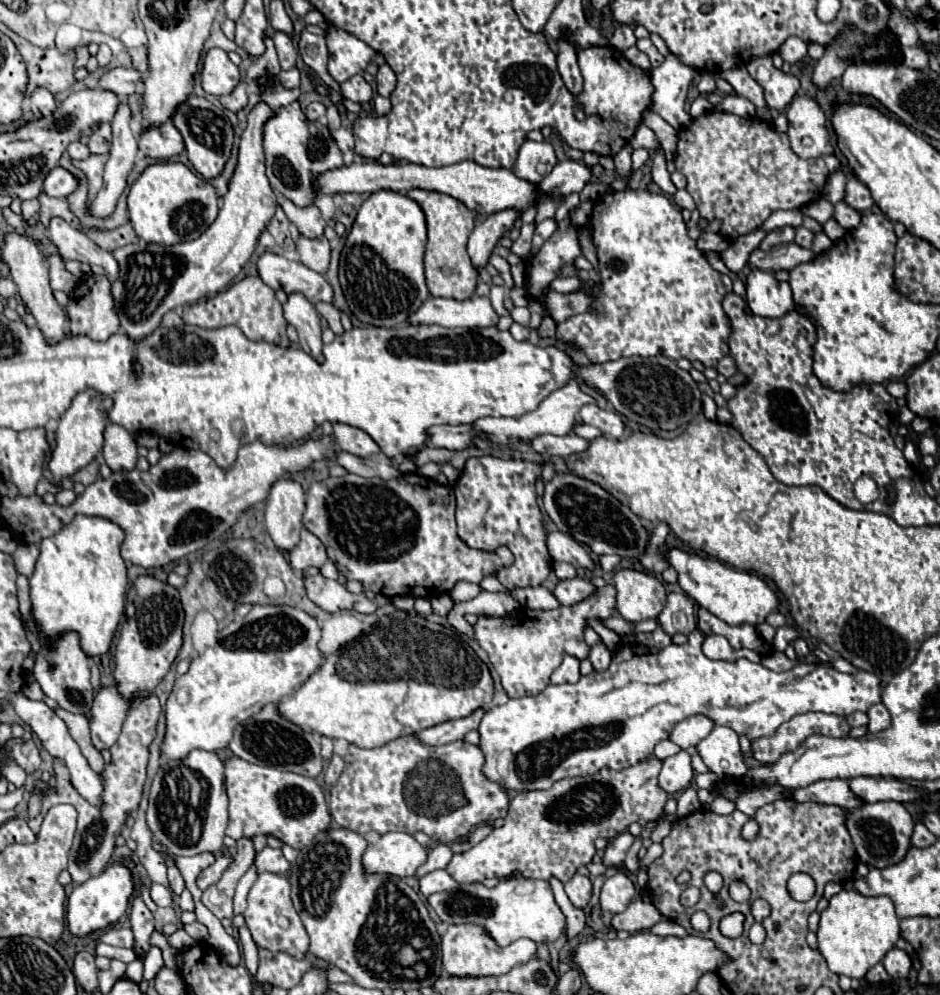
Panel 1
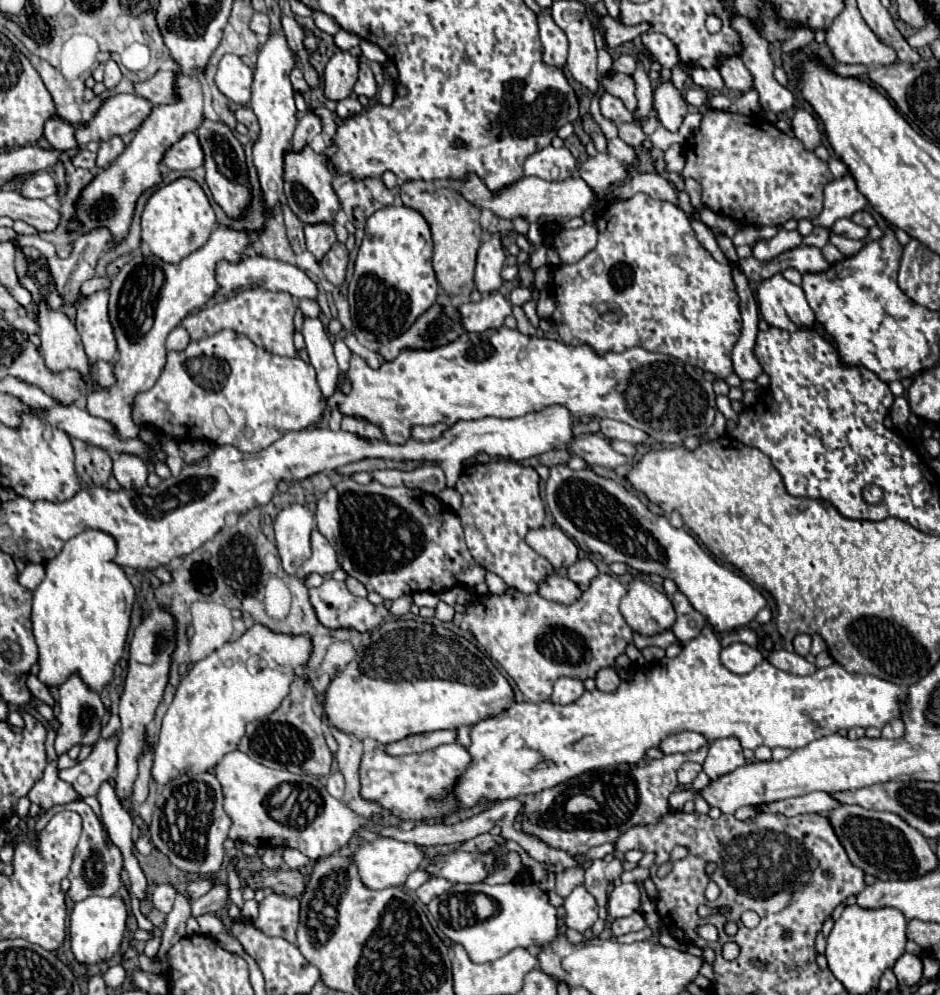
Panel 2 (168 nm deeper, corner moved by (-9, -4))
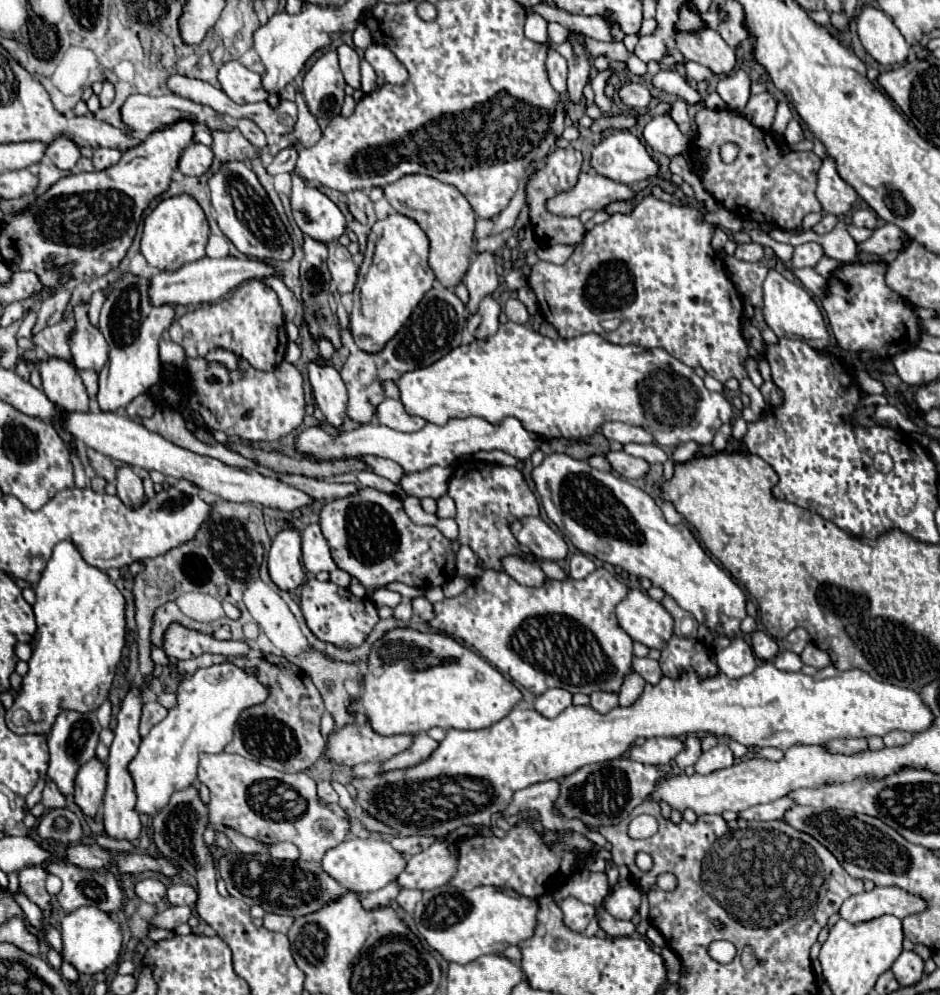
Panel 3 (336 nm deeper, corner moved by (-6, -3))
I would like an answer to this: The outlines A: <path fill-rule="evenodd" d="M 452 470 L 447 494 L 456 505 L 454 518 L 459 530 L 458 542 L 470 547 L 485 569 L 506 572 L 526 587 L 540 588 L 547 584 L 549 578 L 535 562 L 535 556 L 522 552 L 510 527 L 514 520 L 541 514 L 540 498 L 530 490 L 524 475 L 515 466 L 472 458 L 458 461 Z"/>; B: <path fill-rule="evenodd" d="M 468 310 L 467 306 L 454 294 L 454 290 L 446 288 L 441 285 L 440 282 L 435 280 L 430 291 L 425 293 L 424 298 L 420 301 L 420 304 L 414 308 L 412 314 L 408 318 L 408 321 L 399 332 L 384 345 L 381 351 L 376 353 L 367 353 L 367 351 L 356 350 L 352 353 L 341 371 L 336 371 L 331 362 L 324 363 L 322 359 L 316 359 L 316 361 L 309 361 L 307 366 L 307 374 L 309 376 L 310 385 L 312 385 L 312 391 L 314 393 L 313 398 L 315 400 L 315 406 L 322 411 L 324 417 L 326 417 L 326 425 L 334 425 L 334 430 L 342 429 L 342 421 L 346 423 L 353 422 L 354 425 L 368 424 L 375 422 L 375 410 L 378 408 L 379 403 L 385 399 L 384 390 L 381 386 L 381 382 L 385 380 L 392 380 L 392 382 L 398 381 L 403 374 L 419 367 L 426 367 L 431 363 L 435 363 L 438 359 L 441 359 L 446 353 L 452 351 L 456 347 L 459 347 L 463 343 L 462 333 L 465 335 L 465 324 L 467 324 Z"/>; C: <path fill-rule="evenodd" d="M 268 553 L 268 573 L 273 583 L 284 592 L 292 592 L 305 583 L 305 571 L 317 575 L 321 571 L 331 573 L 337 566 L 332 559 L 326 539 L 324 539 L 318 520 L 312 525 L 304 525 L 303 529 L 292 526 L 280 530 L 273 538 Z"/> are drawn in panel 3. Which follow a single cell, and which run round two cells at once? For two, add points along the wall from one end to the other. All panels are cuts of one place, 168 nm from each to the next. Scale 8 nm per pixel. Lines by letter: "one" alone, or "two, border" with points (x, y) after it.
A: two, border (534, 562), (523, 559), (519, 555), (508, 555), (501, 562), (503, 571)
B: two, border (339, 371), (347, 393), (345, 404), (345, 417), (347, 420)
C: two, border (301, 529), (300, 561), (305, 570)

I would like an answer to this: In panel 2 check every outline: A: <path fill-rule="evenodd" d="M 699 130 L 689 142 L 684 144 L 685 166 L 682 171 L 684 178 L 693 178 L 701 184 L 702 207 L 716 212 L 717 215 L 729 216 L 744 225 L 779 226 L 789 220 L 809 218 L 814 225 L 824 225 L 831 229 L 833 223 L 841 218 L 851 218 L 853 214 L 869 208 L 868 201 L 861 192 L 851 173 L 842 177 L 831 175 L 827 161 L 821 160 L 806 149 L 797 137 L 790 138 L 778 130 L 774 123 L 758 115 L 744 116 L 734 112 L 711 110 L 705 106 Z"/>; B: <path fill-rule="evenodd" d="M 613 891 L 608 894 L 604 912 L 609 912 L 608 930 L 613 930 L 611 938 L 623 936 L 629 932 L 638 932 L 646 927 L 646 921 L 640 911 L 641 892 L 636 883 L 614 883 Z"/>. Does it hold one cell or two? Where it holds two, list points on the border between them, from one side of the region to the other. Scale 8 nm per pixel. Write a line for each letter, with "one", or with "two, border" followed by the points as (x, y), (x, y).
A: two, border (834, 179), (831, 179), (824, 186), (822, 190), (823, 207), (813, 221)
B: two, border (639, 911), (624, 916), (610, 920)

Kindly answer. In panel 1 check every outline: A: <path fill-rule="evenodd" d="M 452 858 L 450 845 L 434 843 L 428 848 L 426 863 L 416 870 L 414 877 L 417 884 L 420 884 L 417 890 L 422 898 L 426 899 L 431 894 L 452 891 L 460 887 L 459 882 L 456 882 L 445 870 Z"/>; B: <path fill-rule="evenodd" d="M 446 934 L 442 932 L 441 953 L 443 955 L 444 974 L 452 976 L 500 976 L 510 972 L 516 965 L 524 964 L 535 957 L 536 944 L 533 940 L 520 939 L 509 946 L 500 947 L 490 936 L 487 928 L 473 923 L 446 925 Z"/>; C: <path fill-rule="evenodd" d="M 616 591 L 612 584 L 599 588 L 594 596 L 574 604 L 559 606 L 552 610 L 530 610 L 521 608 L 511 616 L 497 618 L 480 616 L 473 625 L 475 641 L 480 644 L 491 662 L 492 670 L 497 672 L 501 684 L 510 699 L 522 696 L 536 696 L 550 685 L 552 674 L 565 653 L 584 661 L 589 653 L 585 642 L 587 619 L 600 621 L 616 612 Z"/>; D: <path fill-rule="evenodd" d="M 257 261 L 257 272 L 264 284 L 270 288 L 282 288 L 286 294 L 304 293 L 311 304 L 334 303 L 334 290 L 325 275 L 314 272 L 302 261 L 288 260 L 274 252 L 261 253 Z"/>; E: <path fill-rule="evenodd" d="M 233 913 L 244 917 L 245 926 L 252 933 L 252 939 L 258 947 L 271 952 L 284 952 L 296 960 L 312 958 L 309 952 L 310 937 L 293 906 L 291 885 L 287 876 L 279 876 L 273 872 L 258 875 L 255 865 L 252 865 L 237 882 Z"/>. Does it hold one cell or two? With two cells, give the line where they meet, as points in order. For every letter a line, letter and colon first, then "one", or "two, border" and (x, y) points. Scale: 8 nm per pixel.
A: two, border (444, 869), (435, 869), (416, 880)
B: one
C: one
D: one
E: two, border (258, 875), (247, 892), (246, 906), (241, 915)

